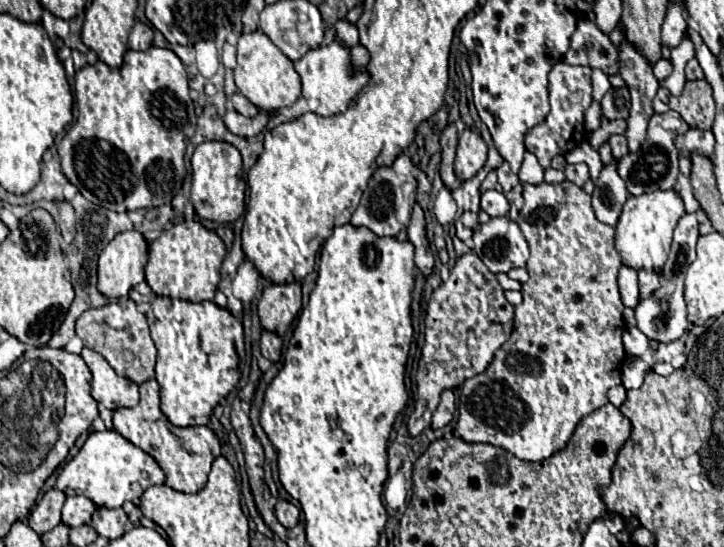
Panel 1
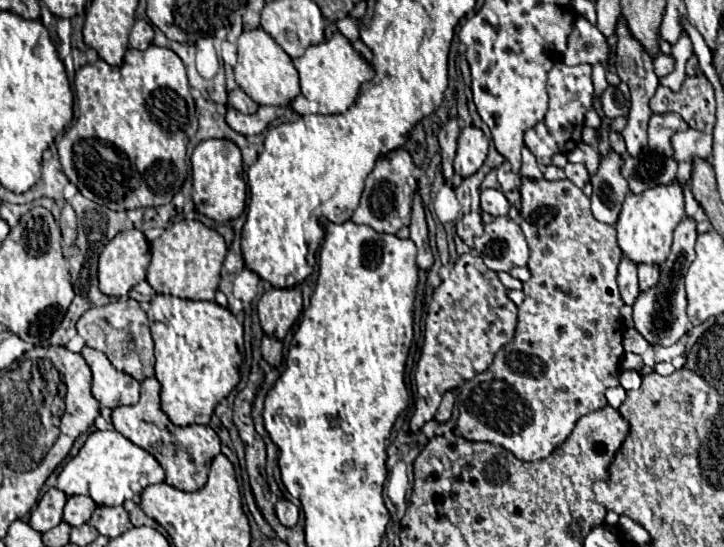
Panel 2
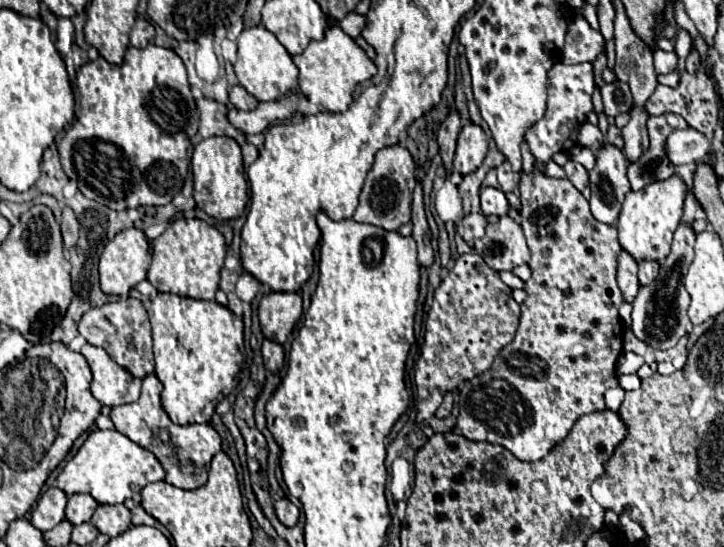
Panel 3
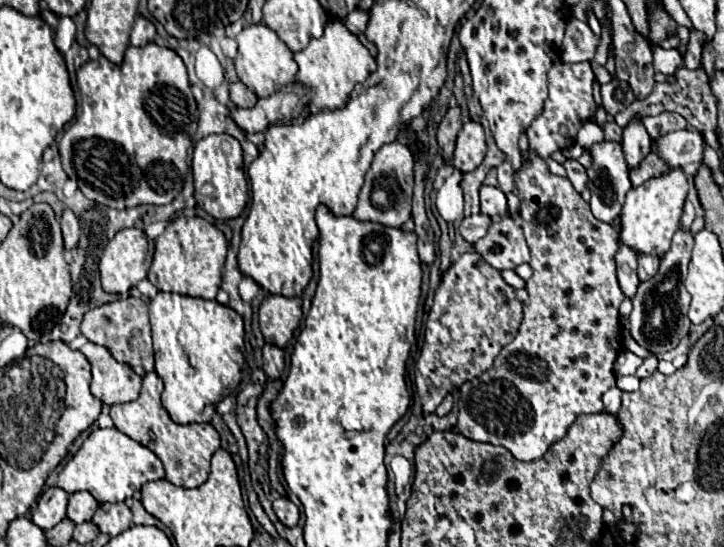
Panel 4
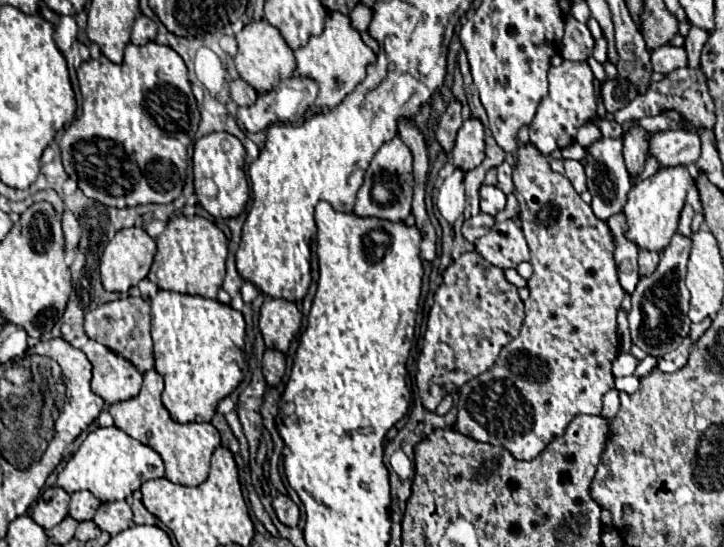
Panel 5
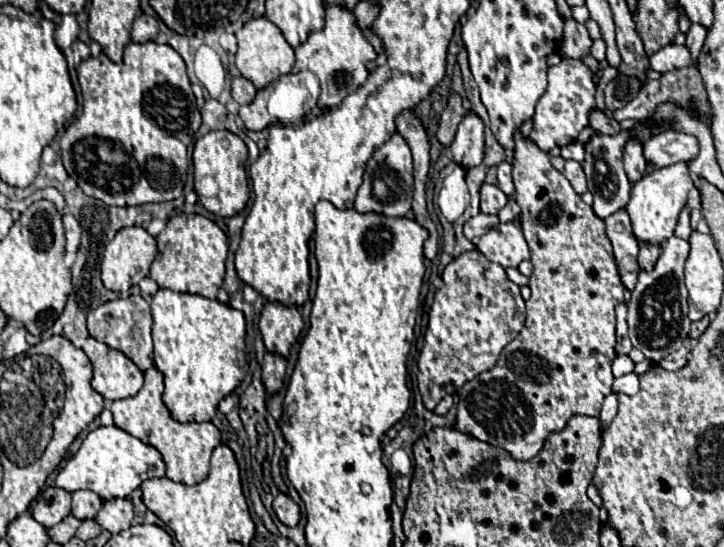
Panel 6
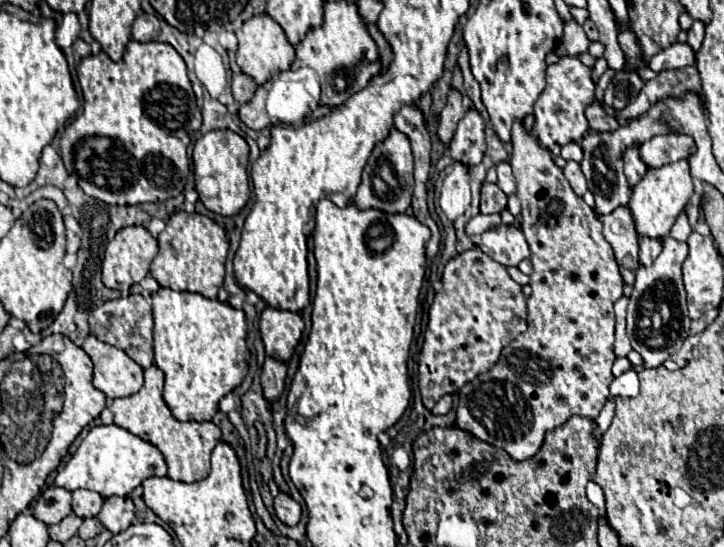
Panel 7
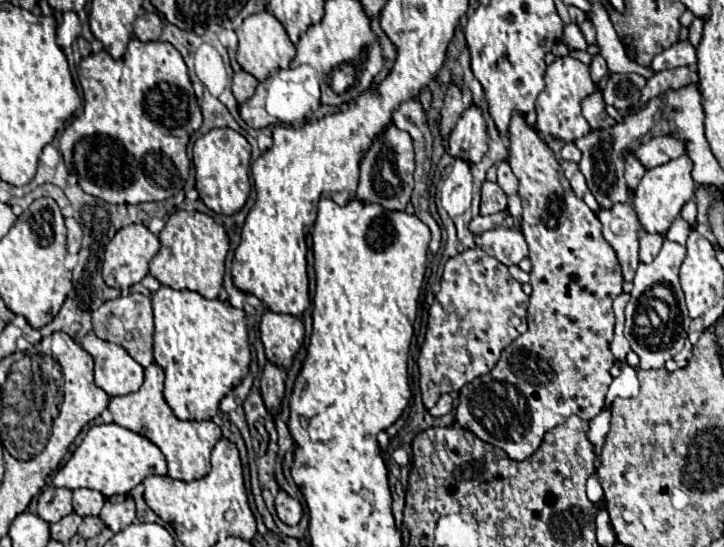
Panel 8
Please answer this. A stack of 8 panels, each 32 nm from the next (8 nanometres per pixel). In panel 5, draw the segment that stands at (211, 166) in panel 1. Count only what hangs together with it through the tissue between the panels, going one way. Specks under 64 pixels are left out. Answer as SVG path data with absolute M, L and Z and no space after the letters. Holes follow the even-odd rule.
M212 132L202 136L194 144L194 191L197 201L214 218L234 218L238 216L250 198L248 180L244 174L244 146L240 140L228 132Z

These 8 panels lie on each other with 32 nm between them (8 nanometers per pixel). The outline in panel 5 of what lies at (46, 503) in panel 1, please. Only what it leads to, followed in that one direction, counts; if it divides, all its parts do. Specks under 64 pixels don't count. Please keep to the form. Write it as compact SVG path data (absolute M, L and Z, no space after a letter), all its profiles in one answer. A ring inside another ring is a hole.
M46 488L40 498L36 500L30 516L42 528L54 528L68 516L68 502L70 494L62 488Z

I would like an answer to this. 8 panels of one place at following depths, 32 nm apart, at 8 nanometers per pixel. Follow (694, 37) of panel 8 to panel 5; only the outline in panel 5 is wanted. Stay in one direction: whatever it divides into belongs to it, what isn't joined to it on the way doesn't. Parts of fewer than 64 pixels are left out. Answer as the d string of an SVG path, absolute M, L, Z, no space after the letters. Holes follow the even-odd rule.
M696 26L690 28L690 34L686 36L684 48L686 48L686 56L688 56L688 66L690 68L698 68L700 66L700 52L704 42L708 40L708 34Z

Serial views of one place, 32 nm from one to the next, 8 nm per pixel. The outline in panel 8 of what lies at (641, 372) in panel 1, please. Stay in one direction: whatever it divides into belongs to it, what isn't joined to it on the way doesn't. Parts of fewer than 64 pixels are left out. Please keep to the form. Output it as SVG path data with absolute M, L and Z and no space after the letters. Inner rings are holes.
M624 366L622 368L622 374L618 378L614 378L613 382L609 386L607 392L608 400L614 400L616 396L626 396L626 398L632 398L639 392L639 380L636 378L636 370L630 368L630 366Z

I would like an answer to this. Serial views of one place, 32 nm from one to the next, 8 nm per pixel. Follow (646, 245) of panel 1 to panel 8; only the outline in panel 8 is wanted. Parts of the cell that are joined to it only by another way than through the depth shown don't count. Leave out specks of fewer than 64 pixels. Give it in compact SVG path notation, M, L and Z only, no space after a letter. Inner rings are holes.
M680 156L668 164L646 170L644 178L640 180L638 188L630 198L632 208L640 220L640 228L644 232L656 232L660 236L668 232L674 218L680 214L682 206L694 196L694 180L690 176L690 170L692 170L692 162L688 156Z

